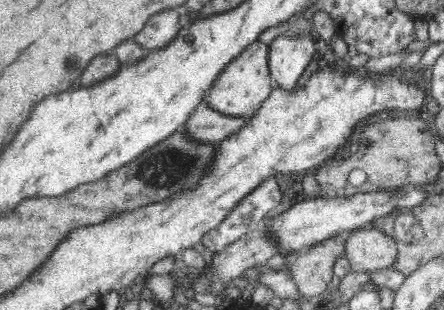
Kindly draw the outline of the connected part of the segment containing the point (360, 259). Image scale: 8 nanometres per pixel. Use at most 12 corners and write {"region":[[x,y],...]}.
{"region":[[376,224],[350,231],[342,245],[357,271],[388,268],[395,239]]}

